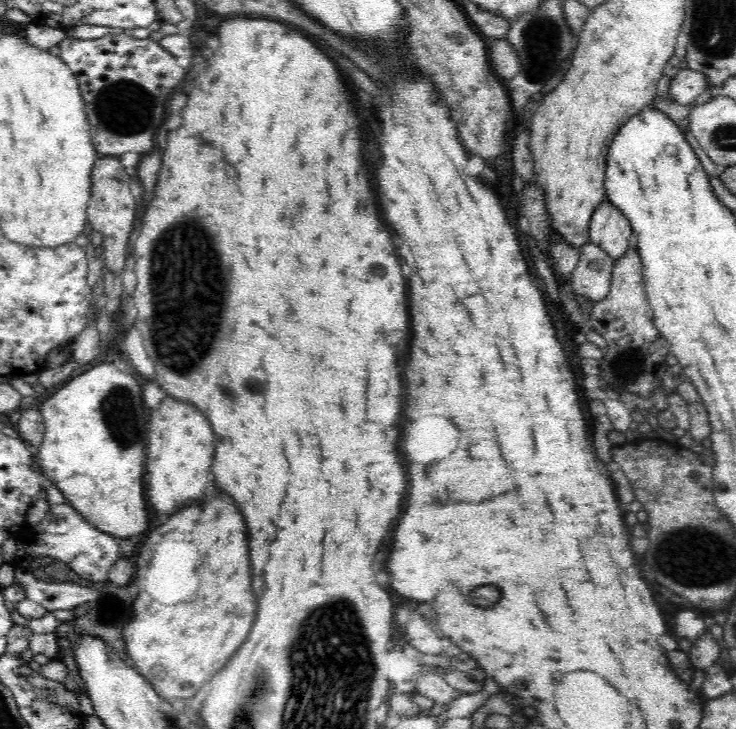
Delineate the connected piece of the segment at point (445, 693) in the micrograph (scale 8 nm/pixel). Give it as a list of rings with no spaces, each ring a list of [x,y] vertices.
[[[431,667],[426,672],[421,673],[415,686],[415,692],[434,700],[435,704],[444,704],[444,706],[448,706],[459,694],[446,682],[441,669],[436,667]]]

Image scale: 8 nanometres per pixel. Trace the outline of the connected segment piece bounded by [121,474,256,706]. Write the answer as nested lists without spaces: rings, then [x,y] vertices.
[[[210,474],[210,482],[208,482],[208,492],[200,500],[200,508],[202,510],[192,510],[192,506],[190,506],[190,508],[170,516],[170,520],[164,526],[160,526],[148,534],[146,542],[142,544],[140,556],[134,564],[135,573],[132,580],[137,586],[144,584],[146,570],[148,570],[146,566],[152,560],[152,548],[158,548],[158,544],[168,542],[168,540],[188,540],[196,548],[200,548],[200,554],[202,554],[200,564],[196,568],[196,572],[200,576],[198,602],[162,606],[160,602],[150,598],[150,594],[142,588],[138,598],[134,600],[134,616],[121,630],[127,656],[131,659],[133,666],[154,687],[160,698],[180,706],[187,699],[192,698],[204,686],[204,682],[209,682],[210,678],[228,662],[228,658],[244,644],[244,640],[252,628],[252,622],[256,618],[256,598],[254,598],[252,586],[250,586],[252,574],[250,574],[250,558],[248,558],[248,528],[246,528],[244,518],[234,512],[234,510],[238,510],[234,500],[228,494],[218,492],[214,488],[212,474]]]

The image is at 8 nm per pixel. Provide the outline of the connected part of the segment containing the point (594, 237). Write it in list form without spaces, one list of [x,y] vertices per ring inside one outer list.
[[[609,200],[596,206],[589,226],[590,242],[615,261],[622,258],[633,238],[630,221]]]

